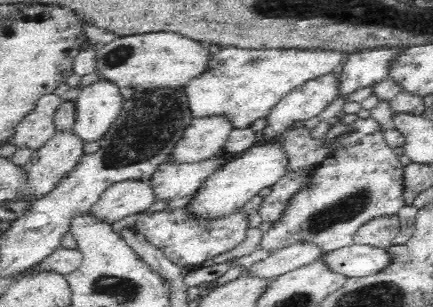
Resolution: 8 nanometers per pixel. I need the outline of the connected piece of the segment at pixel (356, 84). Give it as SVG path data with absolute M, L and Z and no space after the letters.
M406 44L377 45L351 52L340 75L341 95L347 96L389 77L393 64L408 48Z

